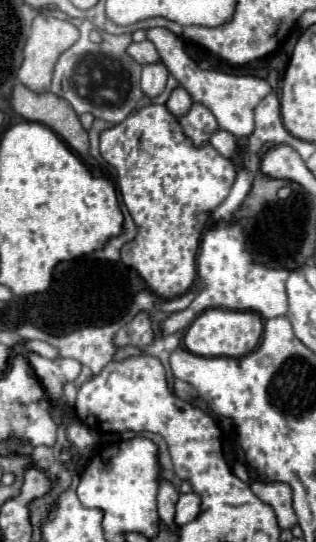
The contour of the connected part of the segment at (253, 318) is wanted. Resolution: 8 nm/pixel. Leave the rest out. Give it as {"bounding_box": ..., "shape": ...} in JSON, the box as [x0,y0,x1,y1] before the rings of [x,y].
{"bounding_box":[184,309,264,357],"shape":[[[206,309],[194,319],[184,335],[188,351],[204,357],[244,357],[256,349],[264,331],[264,319],[254,311],[230,311],[230,309]]]}

